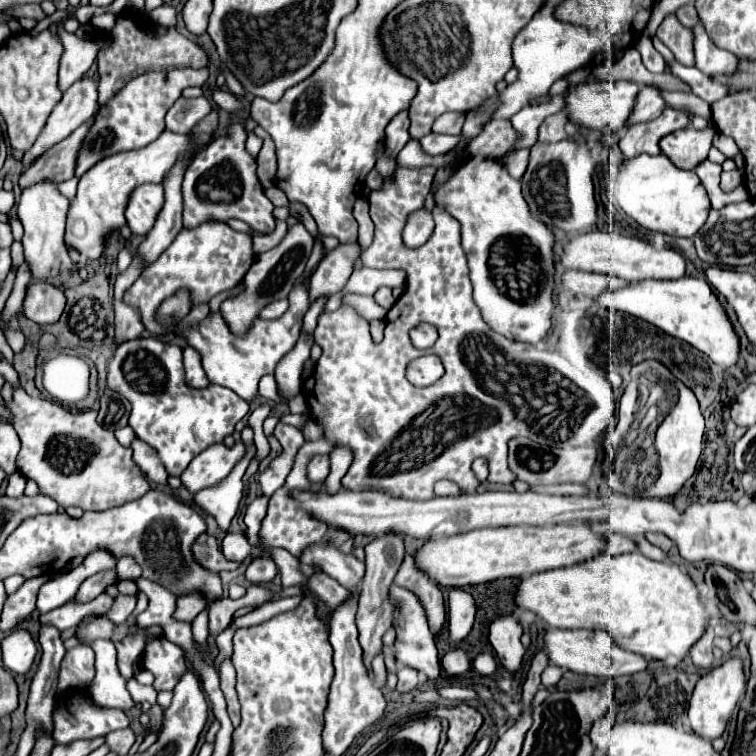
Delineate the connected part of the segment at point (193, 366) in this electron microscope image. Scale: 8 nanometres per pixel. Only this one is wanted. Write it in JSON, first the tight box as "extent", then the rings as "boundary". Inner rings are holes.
{"extent":[182,347,210,389],"boundary":[[[184,347],[182,349],[182,357],[184,357],[184,379],[190,387],[194,389],[204,389],[210,385],[210,381],[206,379],[206,373],[200,367],[200,359],[198,353],[192,347]]]}

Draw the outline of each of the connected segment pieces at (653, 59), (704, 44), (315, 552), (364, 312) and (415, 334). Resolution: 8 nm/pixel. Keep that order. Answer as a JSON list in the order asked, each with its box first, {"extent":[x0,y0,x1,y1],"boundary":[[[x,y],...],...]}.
[{"extent":[635,35,666,73],"boundary":[[[640,35],[635,47],[641,55],[644,67],[646,67],[650,73],[662,73],[662,71],[664,71],[666,63],[664,63],[662,55],[654,48],[650,37]]]},{"extent":[692,21,738,77],"boundary":[[[698,21],[692,27],[692,33],[694,33],[694,63],[704,75],[708,75],[708,77],[730,75],[730,71],[734,71],[734,67],[738,67],[738,57],[730,55],[730,51],[718,49],[706,35],[702,21]]]},{"extent":[300,543,364,593],"boundary":[[[316,543],[306,549],[300,557],[302,563],[318,563],[326,575],[336,579],[350,593],[360,593],[360,583],[364,577],[364,563],[354,555],[344,555],[340,549],[330,547],[328,543]]]},{"extent":[342,293,386,321],"boundary":[[[350,293],[350,295],[344,297],[342,303],[356,307],[356,311],[358,311],[362,317],[366,317],[368,321],[372,321],[372,319],[384,319],[384,317],[386,317],[386,309],[380,307],[380,305],[374,301],[374,297],[370,297],[370,295]]]},{"extent":[410,323,438,349],"boundary":[[[420,323],[414,329],[410,329],[410,341],[416,349],[428,349],[436,343],[438,331],[430,323]]]}]

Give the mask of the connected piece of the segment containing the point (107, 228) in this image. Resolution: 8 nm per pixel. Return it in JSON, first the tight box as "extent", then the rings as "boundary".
{"extent":[66,131,192,261],"boundary":[[[164,131],[154,143],[144,149],[134,149],[118,155],[110,155],[110,159],[102,159],[90,171],[86,171],[78,181],[76,197],[70,203],[68,223],[66,223],[66,245],[76,249],[86,261],[100,259],[106,251],[106,239],[114,231],[124,227],[124,209],[126,197],[134,187],[142,183],[162,183],[166,171],[192,147],[188,135],[176,135]]]}

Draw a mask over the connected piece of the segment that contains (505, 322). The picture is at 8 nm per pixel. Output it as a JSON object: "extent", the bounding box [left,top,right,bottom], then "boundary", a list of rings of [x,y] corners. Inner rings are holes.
{"extent":[434,95,564,343],"boundary":[[[564,95],[554,97],[548,103],[532,103],[522,107],[516,115],[512,115],[510,123],[514,131],[518,133],[518,141],[514,147],[504,153],[502,157],[470,157],[454,169],[454,173],[434,189],[434,203],[442,207],[450,217],[454,217],[460,223],[460,243],[468,257],[470,267],[470,279],[474,285],[474,301],[482,313],[482,319],[488,323],[488,327],[506,339],[514,339],[520,343],[538,343],[542,341],[550,327],[552,327],[552,309],[554,309],[554,287],[556,287],[556,271],[552,261],[552,245],[554,235],[544,223],[538,223],[538,219],[532,219],[526,201],[522,199],[520,181],[514,181],[506,169],[506,157],[518,149],[530,149],[538,139],[538,127],[548,117],[562,109]]]}

